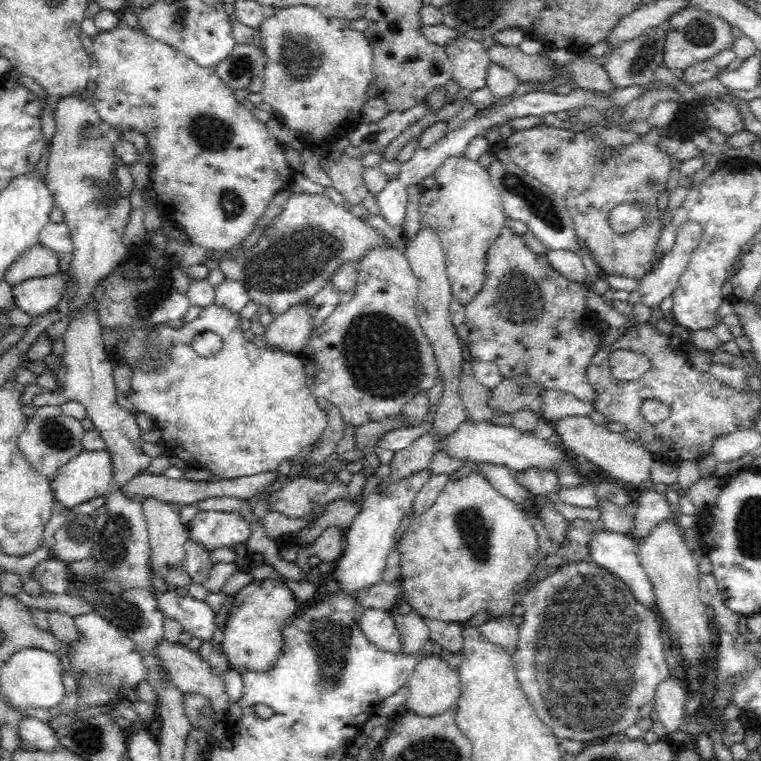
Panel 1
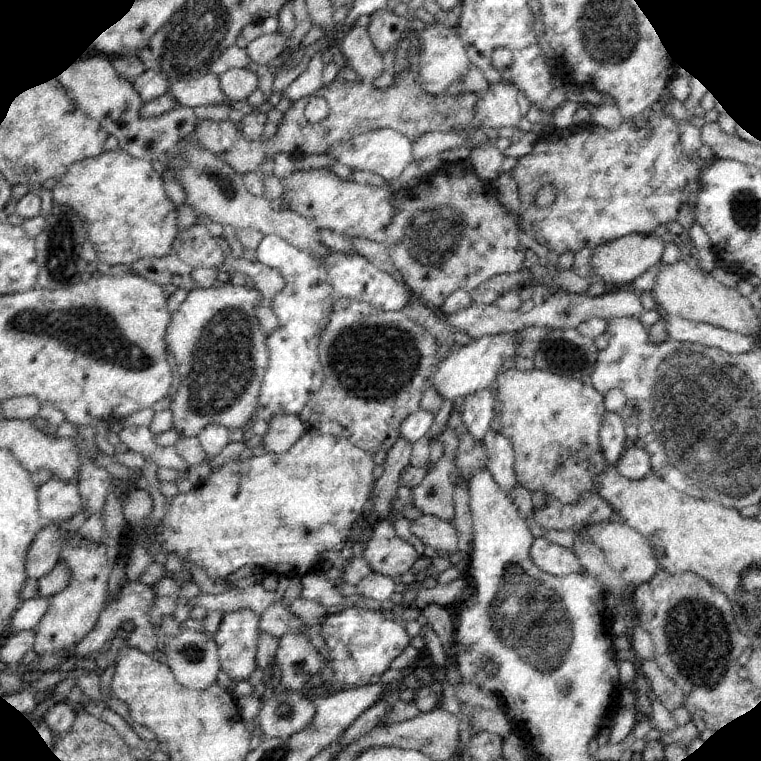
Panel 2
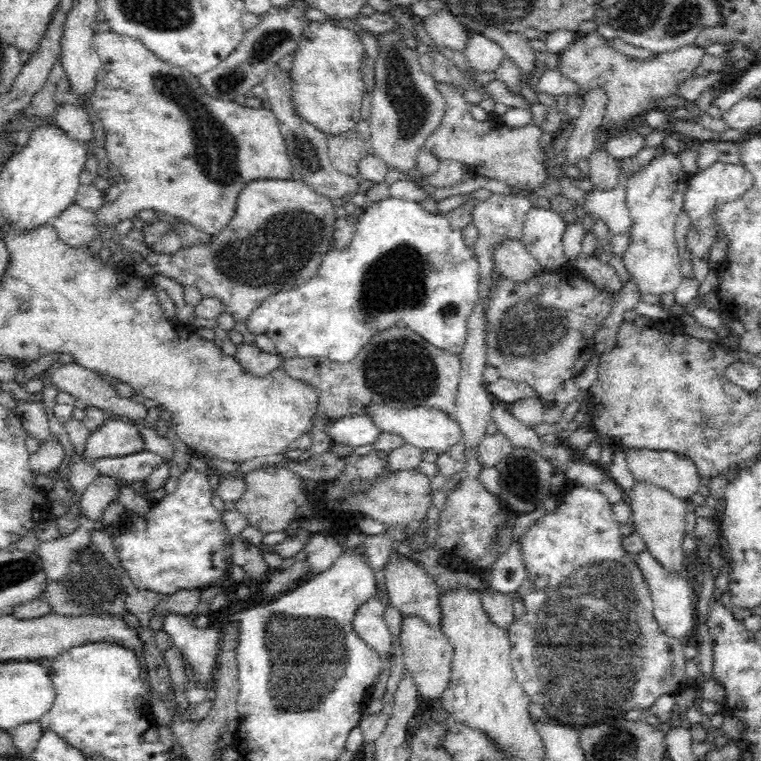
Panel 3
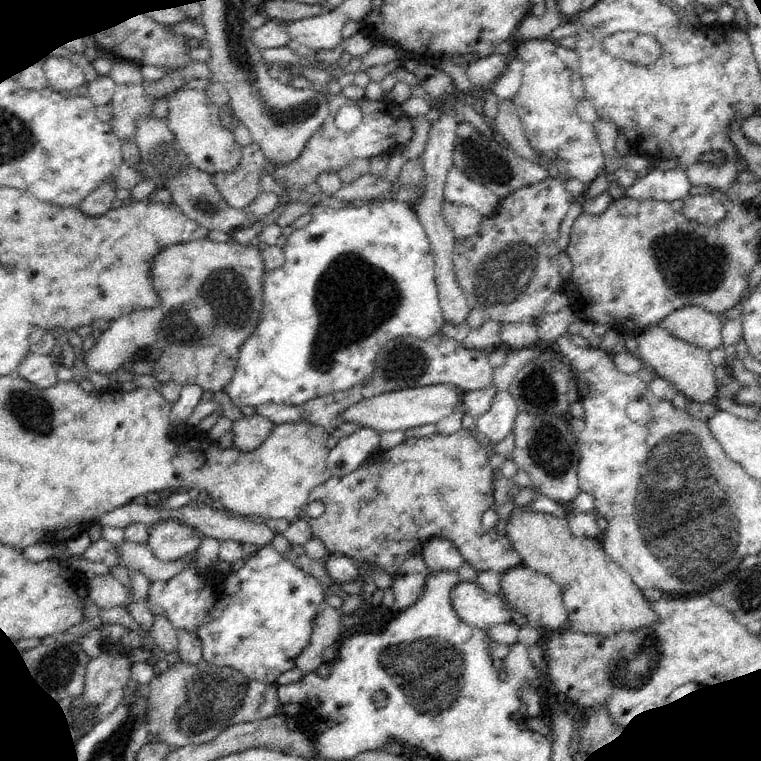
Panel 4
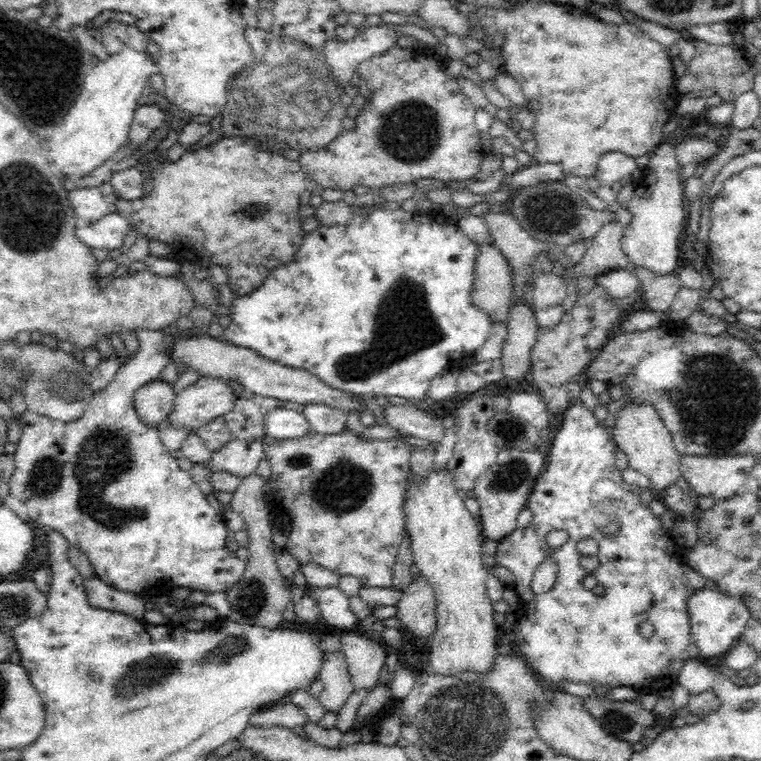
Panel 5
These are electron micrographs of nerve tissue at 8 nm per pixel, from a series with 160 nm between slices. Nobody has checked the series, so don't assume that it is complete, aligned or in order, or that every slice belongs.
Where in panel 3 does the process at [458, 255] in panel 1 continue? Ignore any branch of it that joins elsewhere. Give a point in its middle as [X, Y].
[512, 257]

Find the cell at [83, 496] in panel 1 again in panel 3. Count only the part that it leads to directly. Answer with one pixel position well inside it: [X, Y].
[115, 438]

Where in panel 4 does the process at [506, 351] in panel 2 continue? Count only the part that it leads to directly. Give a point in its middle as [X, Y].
[405, 409]

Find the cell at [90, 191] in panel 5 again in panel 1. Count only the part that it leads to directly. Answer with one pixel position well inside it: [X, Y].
[57, 237]

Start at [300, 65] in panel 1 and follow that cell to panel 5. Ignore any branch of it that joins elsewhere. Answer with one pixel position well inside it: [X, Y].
[342, 56]

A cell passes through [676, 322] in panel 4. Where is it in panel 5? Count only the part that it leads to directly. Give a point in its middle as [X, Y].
[715, 477]

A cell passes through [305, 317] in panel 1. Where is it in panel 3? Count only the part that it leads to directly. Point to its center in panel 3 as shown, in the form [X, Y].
[259, 364]

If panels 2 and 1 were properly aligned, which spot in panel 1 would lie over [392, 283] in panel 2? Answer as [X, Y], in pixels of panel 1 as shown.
[458, 320]

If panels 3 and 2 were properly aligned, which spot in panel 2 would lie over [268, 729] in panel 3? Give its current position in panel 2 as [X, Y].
[548, 706]

